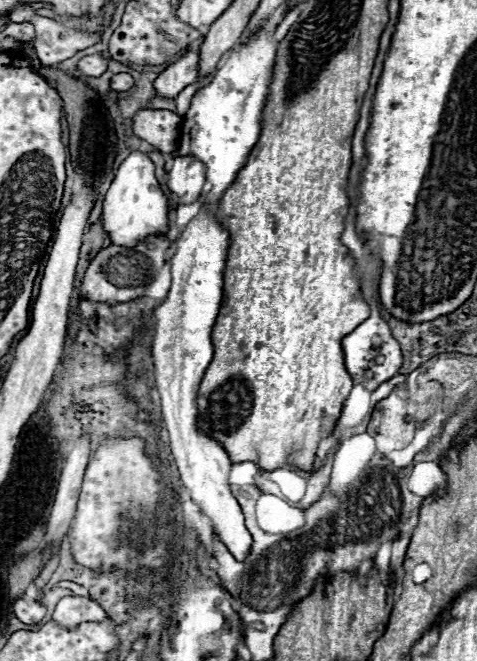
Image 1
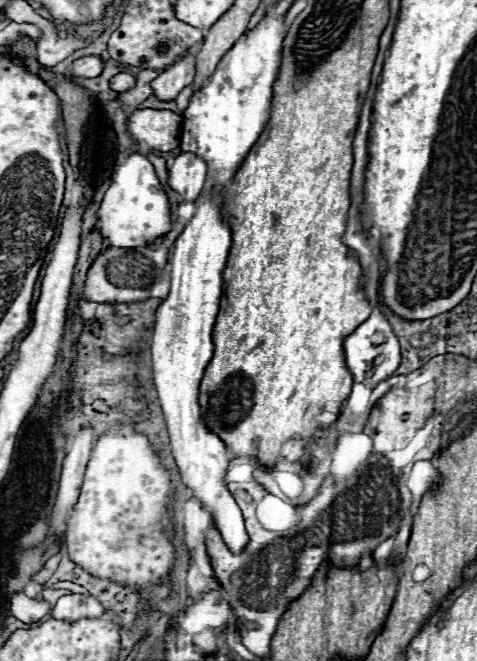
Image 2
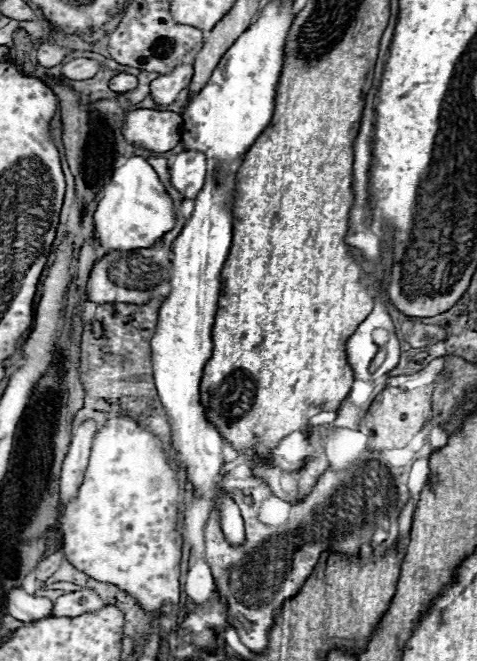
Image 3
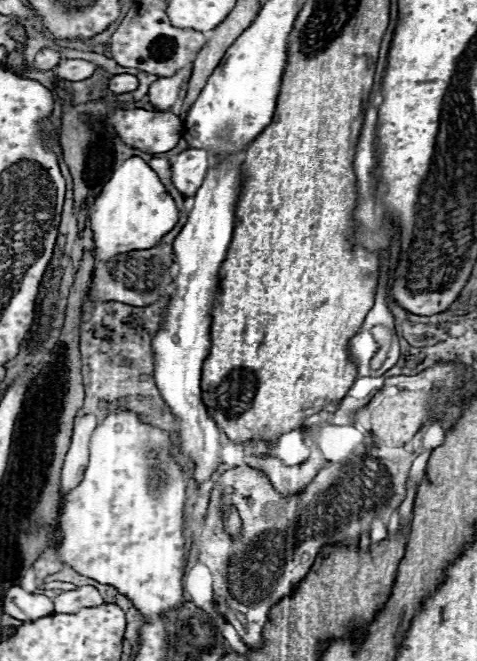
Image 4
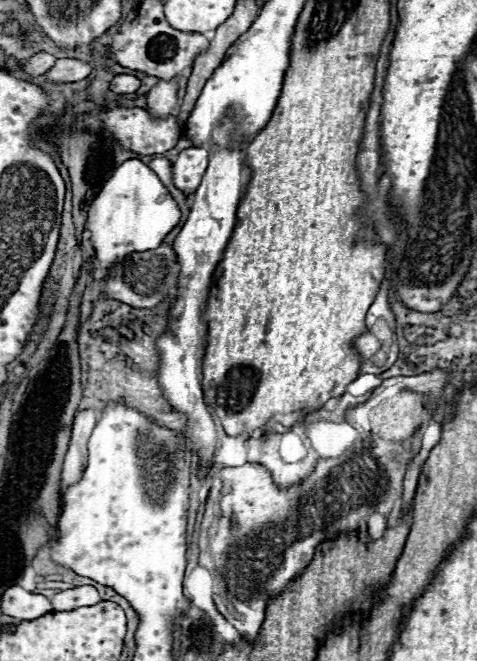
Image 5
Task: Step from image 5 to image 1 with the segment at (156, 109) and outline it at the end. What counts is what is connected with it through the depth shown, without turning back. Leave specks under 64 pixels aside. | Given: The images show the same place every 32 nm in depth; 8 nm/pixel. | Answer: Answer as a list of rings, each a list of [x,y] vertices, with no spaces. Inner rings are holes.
[[[186,52],[180,60],[170,64],[154,80],[156,94],[160,98],[176,98],[188,84],[194,84],[198,76],[198,54]]]

